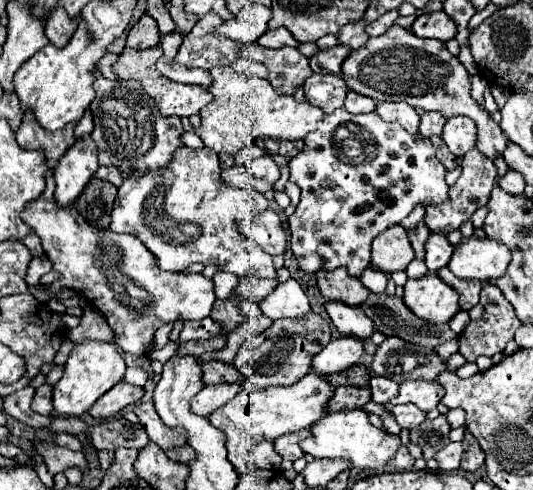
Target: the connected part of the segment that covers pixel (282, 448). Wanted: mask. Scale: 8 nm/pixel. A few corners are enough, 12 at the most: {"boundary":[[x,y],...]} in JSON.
{"boundary":[[310,430],[280,436],[274,450],[286,460],[304,456],[300,442],[310,436]]}

